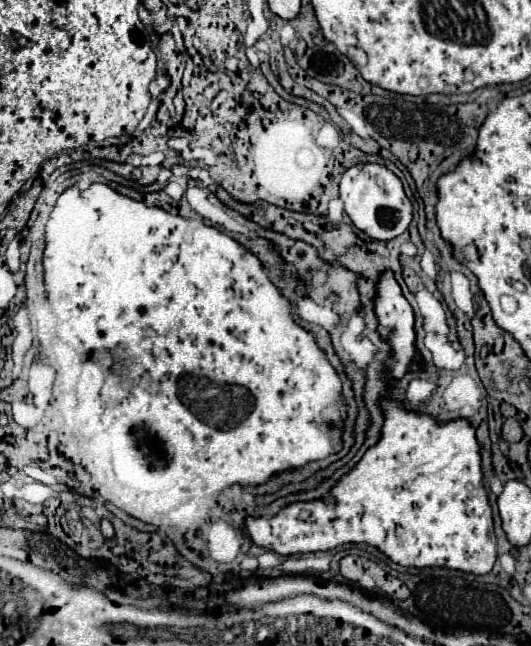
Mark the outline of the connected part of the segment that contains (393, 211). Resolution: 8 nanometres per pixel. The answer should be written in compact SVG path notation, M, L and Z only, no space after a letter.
M356 164L340 180L340 198L352 224L374 240L392 240L400 236L412 220L412 204L404 194L402 182L380 164Z

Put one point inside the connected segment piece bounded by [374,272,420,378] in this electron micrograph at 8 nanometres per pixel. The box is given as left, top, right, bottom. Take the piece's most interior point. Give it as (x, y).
(396, 319)

